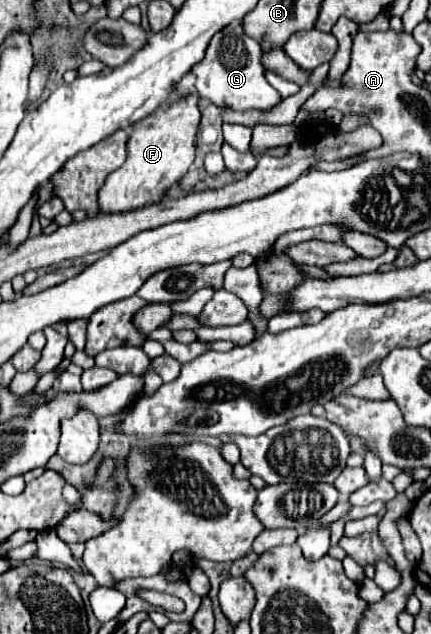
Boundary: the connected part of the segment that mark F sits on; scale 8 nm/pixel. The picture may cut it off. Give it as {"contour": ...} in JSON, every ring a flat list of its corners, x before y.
{"contour":[[189,93,169,103,167,109,157,109,155,113,131,123,127,139,127,161,113,171,103,187,99,189,101,213,129,211,135,207,145,207,159,203,167,195,173,183,179,183,195,159,195,135,199,127,201,113,197,109,197,95]]}

